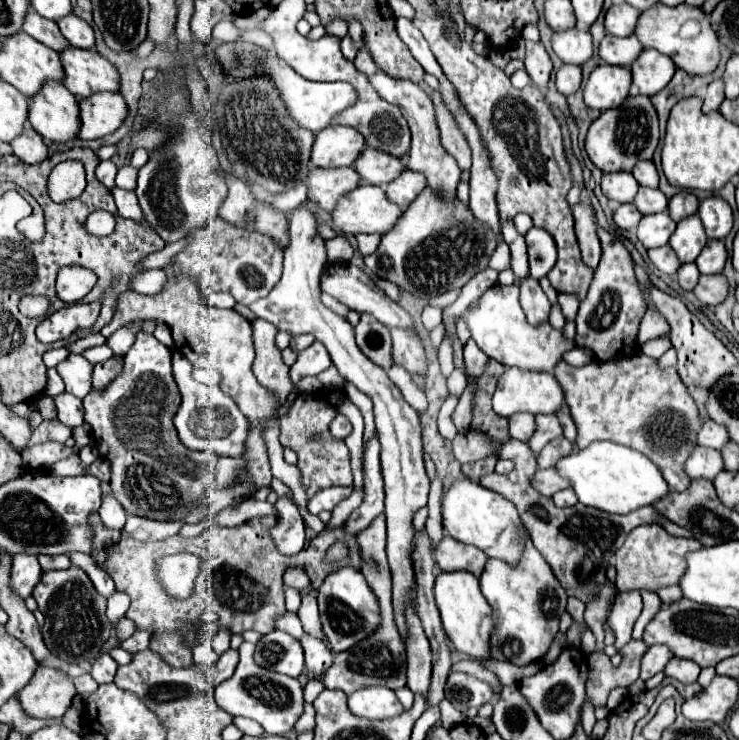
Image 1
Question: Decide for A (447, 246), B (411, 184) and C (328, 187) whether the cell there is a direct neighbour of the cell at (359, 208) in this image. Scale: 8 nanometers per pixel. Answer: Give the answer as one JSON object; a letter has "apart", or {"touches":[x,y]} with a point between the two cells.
{"A":{"touches":[395,223]},"B":{"touches":[390,200]},"C":{"touches":[341,195]}}

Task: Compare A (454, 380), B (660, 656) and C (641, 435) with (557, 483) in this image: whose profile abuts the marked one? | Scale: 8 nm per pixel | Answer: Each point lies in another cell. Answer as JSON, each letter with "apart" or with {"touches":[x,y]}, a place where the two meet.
{"A":"apart","B":"apart","C":"apart"}

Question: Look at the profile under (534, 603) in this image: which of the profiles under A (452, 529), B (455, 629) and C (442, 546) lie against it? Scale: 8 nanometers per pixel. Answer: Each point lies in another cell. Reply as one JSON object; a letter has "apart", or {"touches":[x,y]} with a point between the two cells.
{"A":{"touches":[509,561]},"B":{"touches":[493,615]},"C":{"touches":[483,567]}}

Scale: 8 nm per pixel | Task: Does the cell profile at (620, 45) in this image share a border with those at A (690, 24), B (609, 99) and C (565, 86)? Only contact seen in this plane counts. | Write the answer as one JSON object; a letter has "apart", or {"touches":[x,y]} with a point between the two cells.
{"A":{"touches":[639,41]},"B":{"touches":[615,65]},"C":"apart"}

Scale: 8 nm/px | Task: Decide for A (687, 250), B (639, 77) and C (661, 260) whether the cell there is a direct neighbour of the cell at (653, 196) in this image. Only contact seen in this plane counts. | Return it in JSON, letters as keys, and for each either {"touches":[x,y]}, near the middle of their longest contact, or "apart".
{"A":"apart","B":"apart","C":"apart"}

